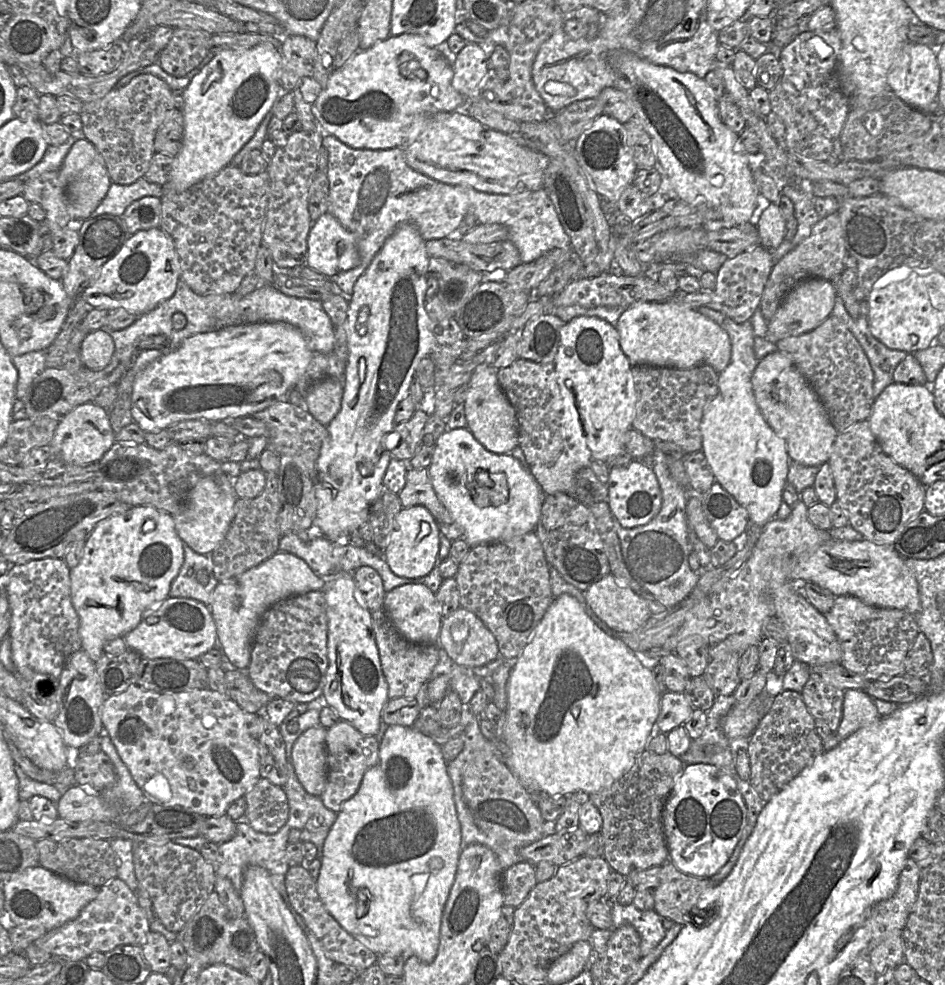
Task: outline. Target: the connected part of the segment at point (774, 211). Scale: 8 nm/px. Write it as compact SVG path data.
M771 203L759 216L756 227L760 245L776 249L784 241L786 221L776 203Z

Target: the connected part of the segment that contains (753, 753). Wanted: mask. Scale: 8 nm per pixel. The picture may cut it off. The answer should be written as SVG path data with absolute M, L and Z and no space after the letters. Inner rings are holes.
M782 689L773 690L771 705L745 743L745 748L750 761L749 782L764 803L825 751L815 730L815 719L807 710L801 693Z

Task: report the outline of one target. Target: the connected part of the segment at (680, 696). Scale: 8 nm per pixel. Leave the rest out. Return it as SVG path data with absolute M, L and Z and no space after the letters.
M665 692L660 701L660 713L656 720L658 732L667 734L683 725L692 715L694 708L683 692Z

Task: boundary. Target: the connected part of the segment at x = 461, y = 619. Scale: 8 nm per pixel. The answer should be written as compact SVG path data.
M461 606L443 618L439 643L456 664L467 668L483 666L499 657L493 633L476 614Z

